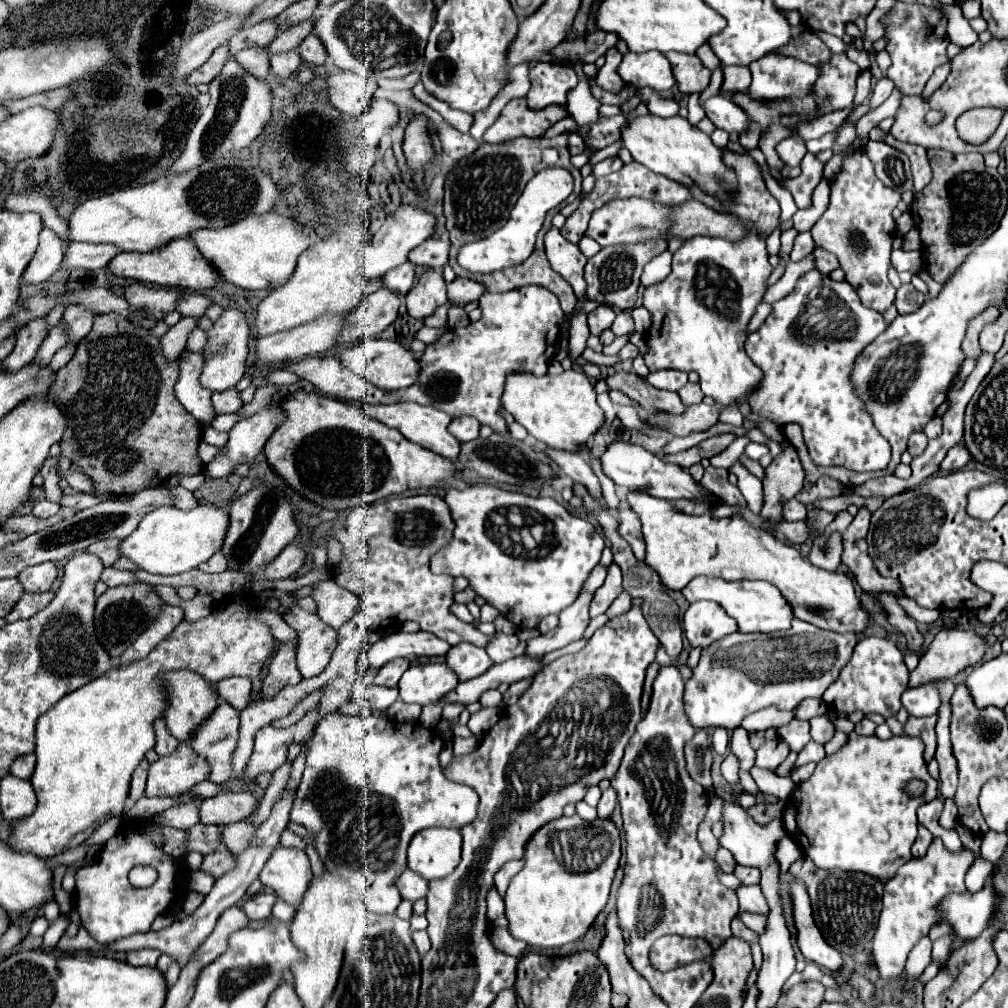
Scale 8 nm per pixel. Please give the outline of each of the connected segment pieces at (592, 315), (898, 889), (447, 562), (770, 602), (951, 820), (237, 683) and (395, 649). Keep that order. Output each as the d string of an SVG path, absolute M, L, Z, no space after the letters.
M599 306L597 310L589 312L587 316L589 316L589 330L591 330L591 334L599 336L603 330L611 328L611 324L613 324L617 314L613 312L611 306Z
M933 838L923 858L909 860L891 880L883 882L883 910L873 938L873 956L883 982L895 984L901 978L907 954L937 922L935 904L945 894L965 892L965 874L973 862L975 854L969 848L951 852L943 846L941 838Z
M489 484L467 486L463 490L447 490L445 502L449 504L457 526L453 540L431 558L431 572L449 574L453 578L467 578L473 590L489 604L493 604L517 628L535 628L535 618L543 620L545 616L559 614L563 608L573 604L579 594L579 586L599 564L601 550L605 548L605 538L595 530L595 524L573 516L553 498L547 498L545 504L545 498L527 498L519 494L519 506L529 508L535 504L535 512L541 514L545 522L551 522L551 532L547 532L545 538L537 540L537 546L529 558L515 558L507 554L487 532L489 514L493 508L497 508L497 492L499 488L493 488Z
M697 576L695 580L691 580L681 594L685 596L685 600L689 604L697 602L697 600L713 600L717 604L721 604L721 608L727 612L727 616L731 616L737 626L739 632L777 632L777 630L785 630L791 626L791 606L783 600L781 592L767 584L767 582L727 582L723 578L709 578L709 576Z
M945 800L945 810L943 810L941 818L939 818L939 824L943 828L947 828L947 830L953 830L955 828L955 820L957 820L957 816L955 816L955 802L953 800Z
M225 678L217 682L217 694L221 700L229 702L237 710L247 708L251 696L251 680L249 678Z
M395 632L391 636L381 638L367 650L367 664L371 670L379 670L393 658L429 660L435 656L445 656L447 650L449 644L445 640L439 640L437 636L431 636L427 632L415 632L415 634Z

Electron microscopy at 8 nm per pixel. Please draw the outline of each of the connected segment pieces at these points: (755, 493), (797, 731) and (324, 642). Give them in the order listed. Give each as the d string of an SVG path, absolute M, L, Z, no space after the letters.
M739 462L731 468L731 472L735 472L735 476L739 478L737 486L741 490L741 494L745 496L745 502L747 502L747 508L755 514L761 512L763 508L763 490L761 490L761 480L755 478L749 470L745 470Z
M793 718L793 720L791 720L789 724L785 724L785 726L779 726L779 728L777 728L777 734L779 734L781 738L785 738L785 742L789 744L789 748L791 748L793 752L801 752L803 746L811 740L811 736L809 736L809 722L797 720L797 718Z
M295 596L295 602L287 608L283 620L299 634L297 668L301 676L313 678L327 668L331 654L337 648L337 632L327 628L317 614L303 610L297 600L299 596Z

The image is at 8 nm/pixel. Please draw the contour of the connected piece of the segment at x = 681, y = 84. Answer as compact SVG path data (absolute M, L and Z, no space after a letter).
M667 52L665 56L671 62L679 92L693 94L693 92L703 92L709 86L711 70L705 68L697 56L693 54L685 56L679 52Z

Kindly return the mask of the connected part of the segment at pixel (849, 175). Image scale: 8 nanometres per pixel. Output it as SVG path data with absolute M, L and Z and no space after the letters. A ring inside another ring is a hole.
M863 150L853 152L845 162L841 172L833 178L831 184L831 202L825 214L817 220L811 234L815 244L823 246L841 262L841 268L847 274L847 282L855 288L861 298L861 304L877 312L887 310L895 300L895 288L889 284L889 256L891 244L895 238L895 220L891 212L899 204L901 194L887 188L873 172L871 160L867 160ZM885 232L891 232L891 244L883 244ZM863 240L863 248L861 248Z

